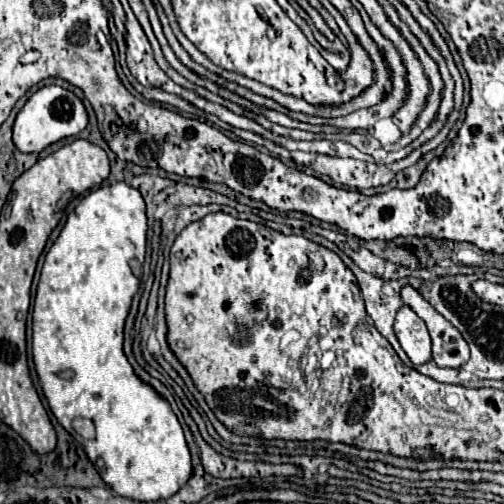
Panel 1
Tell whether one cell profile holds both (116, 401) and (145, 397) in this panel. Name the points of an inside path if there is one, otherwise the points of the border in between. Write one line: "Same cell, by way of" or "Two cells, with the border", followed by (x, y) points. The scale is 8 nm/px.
Same cell, by way of (131, 400)

